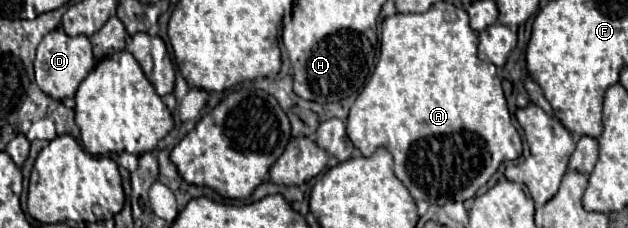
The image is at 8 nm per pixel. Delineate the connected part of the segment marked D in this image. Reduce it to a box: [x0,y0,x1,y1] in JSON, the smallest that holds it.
[34,27,96,99]

